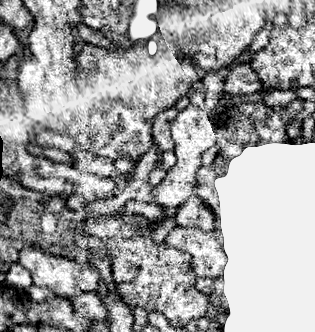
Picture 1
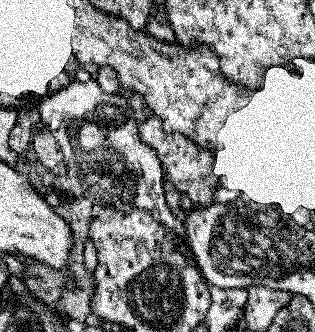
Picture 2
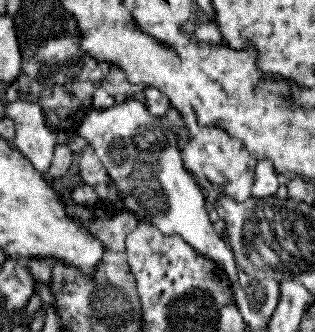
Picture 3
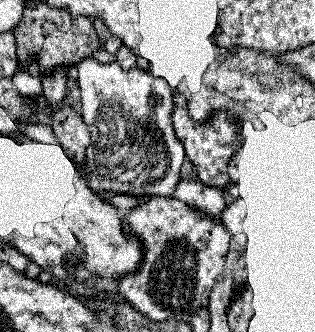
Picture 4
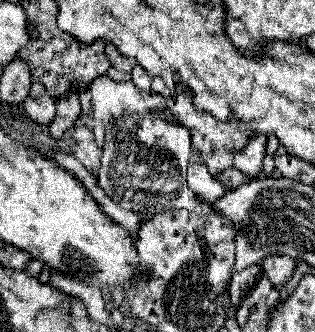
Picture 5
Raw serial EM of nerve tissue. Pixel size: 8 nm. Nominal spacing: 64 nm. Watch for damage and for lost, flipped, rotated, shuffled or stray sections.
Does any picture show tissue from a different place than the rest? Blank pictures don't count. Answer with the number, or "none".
1

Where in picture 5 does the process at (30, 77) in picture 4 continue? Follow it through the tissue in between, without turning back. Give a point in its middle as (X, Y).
(42, 111)

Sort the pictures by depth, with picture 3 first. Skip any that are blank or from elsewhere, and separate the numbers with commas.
3, 2, 5, 4

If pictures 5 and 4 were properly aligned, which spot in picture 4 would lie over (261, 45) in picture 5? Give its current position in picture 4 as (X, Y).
(257, 60)

